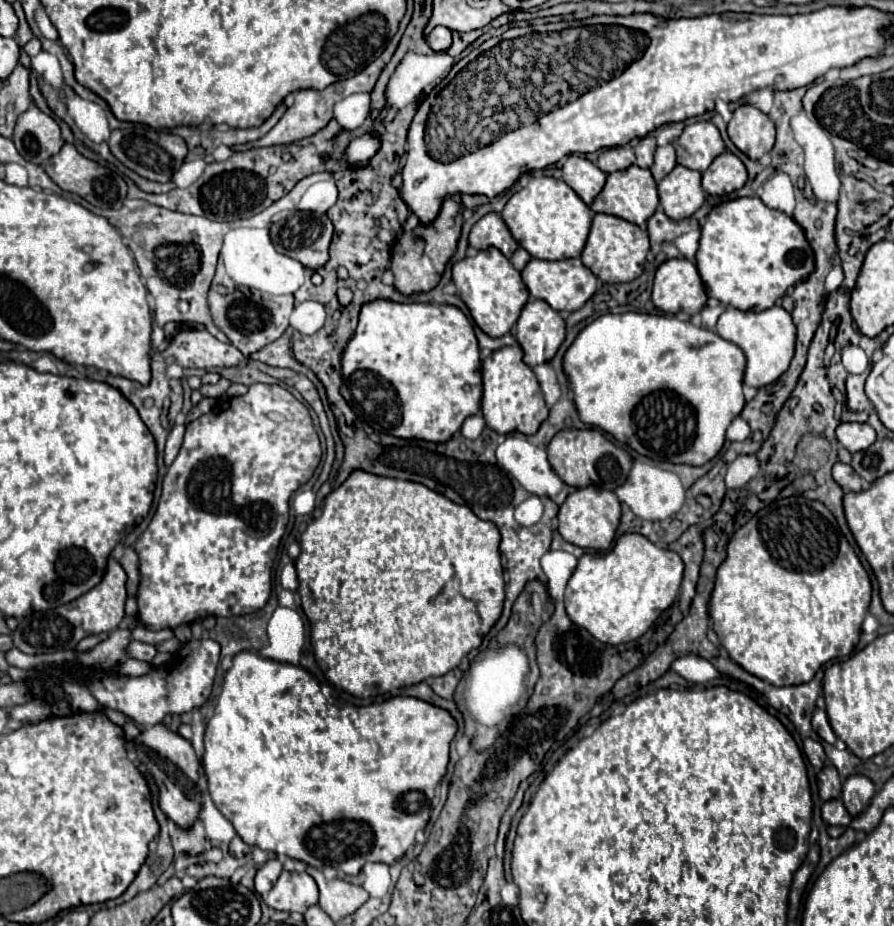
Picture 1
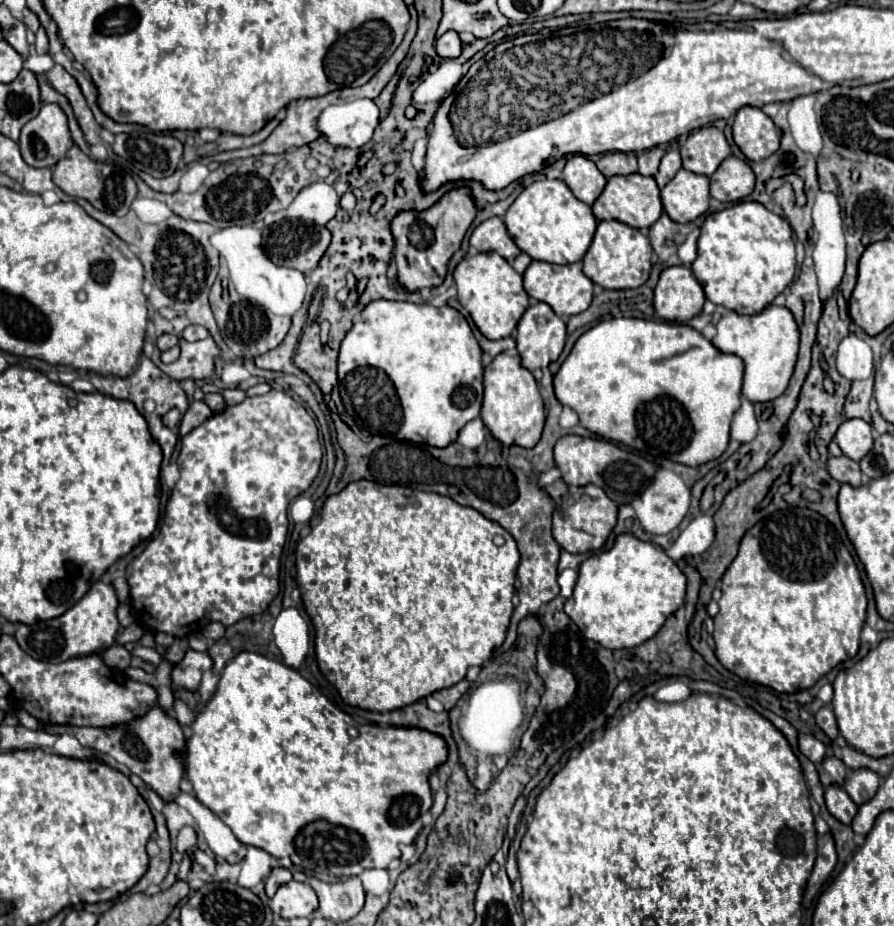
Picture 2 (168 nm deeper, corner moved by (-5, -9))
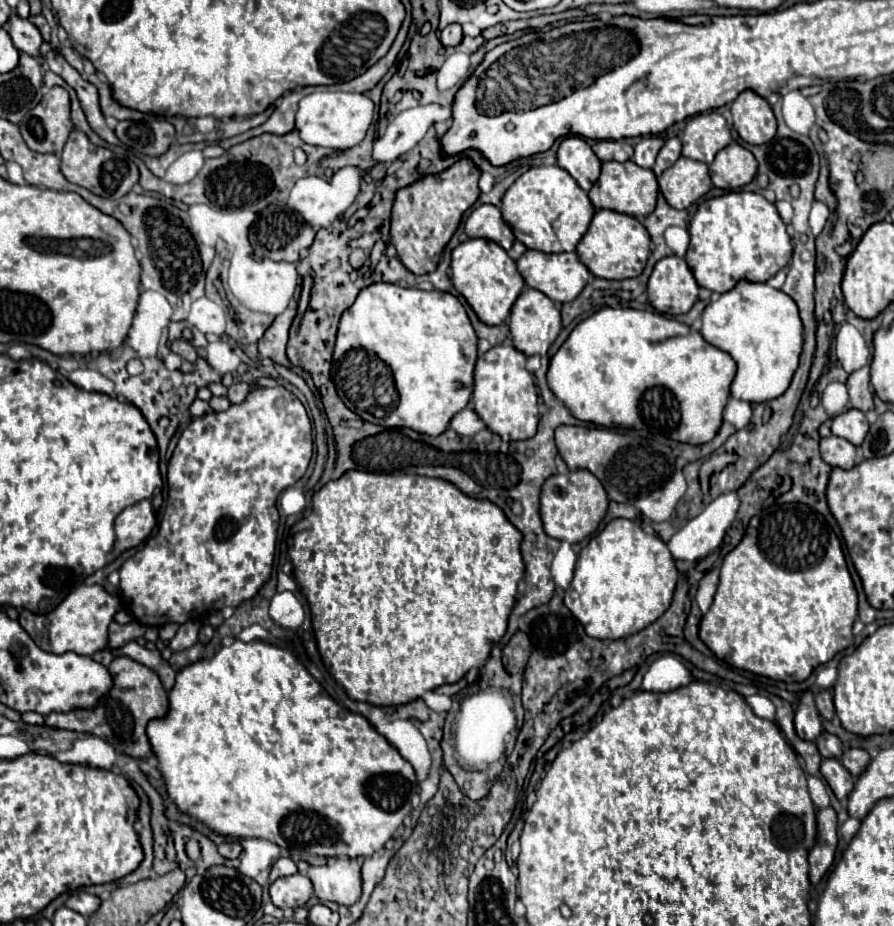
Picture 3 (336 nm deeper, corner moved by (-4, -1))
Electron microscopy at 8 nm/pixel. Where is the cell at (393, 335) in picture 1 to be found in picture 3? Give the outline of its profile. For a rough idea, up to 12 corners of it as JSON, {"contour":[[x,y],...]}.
{"contour":[[380,282],[332,380],[362,420],[440,436],[472,398],[456,296]]}

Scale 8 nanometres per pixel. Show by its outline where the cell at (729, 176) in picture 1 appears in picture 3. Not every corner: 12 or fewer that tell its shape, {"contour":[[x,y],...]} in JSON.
{"contour":[[732,142],[716,154],[710,178],[736,190],[752,182],[752,152]]}

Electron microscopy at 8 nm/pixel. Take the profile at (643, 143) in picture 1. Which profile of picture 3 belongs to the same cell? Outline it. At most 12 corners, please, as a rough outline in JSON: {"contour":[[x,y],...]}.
{"contour":[[660,136],[642,138],[634,146],[632,162],[652,168],[664,146]]}

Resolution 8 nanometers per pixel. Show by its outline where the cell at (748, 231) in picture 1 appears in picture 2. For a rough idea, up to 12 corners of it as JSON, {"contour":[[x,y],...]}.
{"contour":[[759,202],[705,218],[705,296],[761,312],[795,276],[791,226]]}

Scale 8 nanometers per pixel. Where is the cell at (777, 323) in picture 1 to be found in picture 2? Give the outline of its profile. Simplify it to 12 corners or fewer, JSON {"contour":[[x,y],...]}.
{"contour":[[789,308],[729,310],[713,346],[745,364],[743,398],[769,402],[793,374],[800,332]]}

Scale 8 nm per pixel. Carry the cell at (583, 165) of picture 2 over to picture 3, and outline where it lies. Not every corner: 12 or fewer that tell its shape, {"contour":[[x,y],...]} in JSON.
{"contour":[[560,142],[558,166],[584,192],[600,176],[602,162],[584,142]]}

